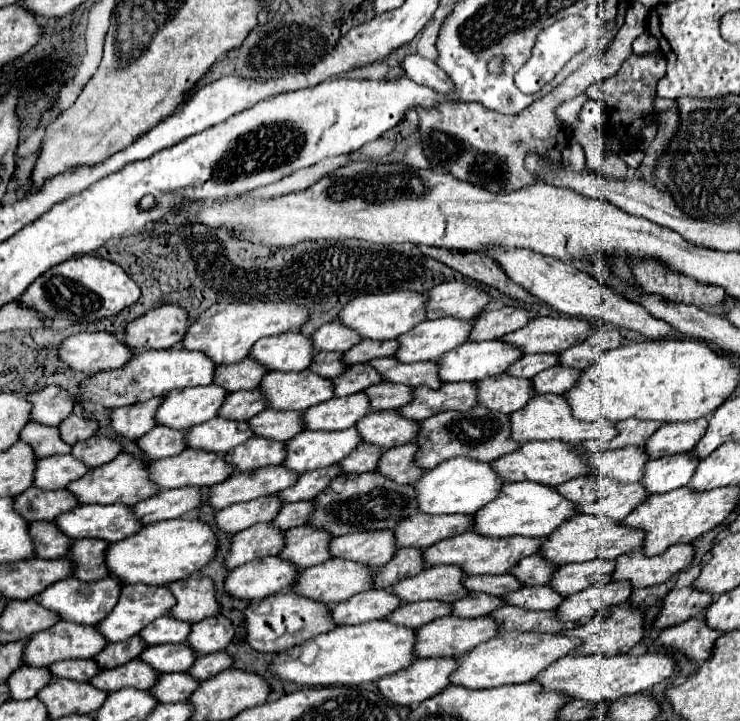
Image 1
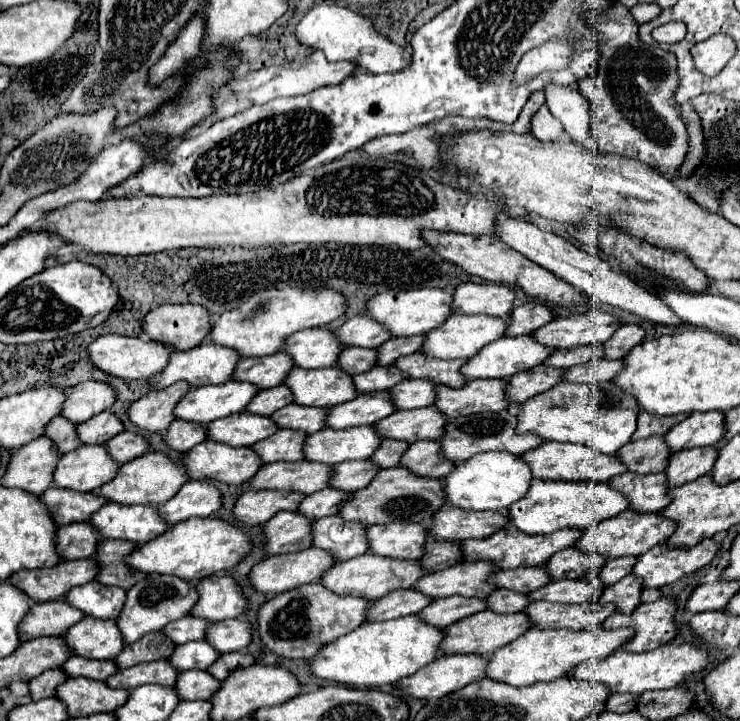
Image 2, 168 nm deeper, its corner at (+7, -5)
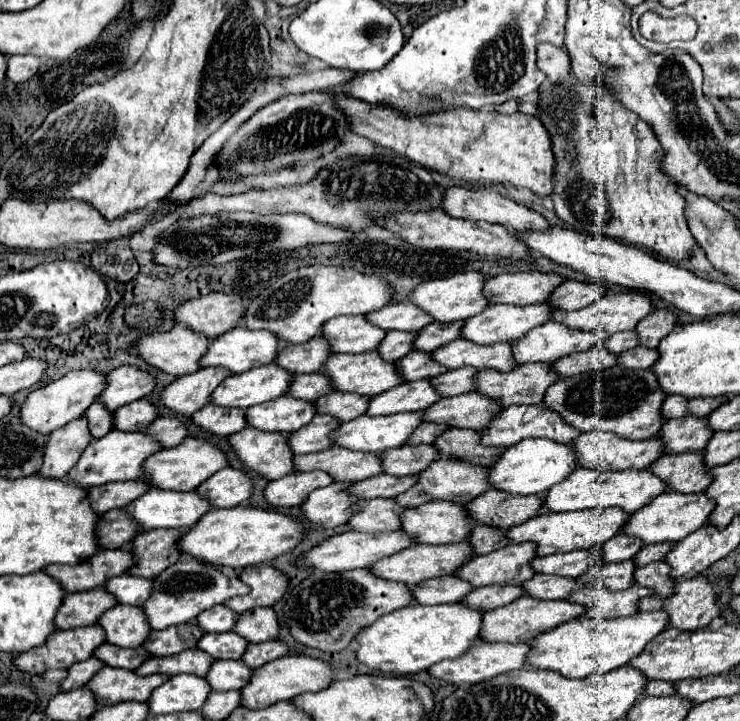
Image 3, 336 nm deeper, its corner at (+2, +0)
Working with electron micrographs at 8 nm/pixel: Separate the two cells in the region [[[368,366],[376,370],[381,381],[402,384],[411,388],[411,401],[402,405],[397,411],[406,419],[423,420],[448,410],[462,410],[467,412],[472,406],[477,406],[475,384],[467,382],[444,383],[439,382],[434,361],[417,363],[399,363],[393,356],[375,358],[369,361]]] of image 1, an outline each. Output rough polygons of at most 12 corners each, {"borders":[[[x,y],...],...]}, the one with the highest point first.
{"borders":[[[390,356],[368,366],[381,381],[439,389],[434,361],[399,363]],[[475,384],[418,386],[397,411],[423,420],[448,410],[477,406]]]}

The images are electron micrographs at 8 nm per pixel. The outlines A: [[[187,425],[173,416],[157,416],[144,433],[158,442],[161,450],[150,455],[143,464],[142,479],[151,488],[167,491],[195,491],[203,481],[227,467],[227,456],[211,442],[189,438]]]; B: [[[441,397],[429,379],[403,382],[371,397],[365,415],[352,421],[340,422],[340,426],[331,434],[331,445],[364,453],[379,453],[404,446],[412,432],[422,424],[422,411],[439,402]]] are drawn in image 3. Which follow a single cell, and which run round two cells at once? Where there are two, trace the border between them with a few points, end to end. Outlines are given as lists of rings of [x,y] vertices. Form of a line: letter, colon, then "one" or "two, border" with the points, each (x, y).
A: two, border (188, 437), (171, 447), (161, 448)
B: two, border (421, 412), (416, 410), (373, 416), (365, 414)

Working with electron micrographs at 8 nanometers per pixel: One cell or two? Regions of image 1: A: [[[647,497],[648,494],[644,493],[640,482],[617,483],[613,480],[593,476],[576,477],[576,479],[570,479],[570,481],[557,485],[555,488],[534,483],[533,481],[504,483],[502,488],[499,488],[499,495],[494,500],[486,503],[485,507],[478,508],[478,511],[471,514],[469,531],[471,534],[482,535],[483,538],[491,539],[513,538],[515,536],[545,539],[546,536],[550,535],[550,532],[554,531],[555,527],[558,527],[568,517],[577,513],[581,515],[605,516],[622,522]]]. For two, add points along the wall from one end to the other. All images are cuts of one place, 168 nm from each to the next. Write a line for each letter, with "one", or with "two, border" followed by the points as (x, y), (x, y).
A: two, border (555, 488), (556, 491), (573, 504), (577, 512)

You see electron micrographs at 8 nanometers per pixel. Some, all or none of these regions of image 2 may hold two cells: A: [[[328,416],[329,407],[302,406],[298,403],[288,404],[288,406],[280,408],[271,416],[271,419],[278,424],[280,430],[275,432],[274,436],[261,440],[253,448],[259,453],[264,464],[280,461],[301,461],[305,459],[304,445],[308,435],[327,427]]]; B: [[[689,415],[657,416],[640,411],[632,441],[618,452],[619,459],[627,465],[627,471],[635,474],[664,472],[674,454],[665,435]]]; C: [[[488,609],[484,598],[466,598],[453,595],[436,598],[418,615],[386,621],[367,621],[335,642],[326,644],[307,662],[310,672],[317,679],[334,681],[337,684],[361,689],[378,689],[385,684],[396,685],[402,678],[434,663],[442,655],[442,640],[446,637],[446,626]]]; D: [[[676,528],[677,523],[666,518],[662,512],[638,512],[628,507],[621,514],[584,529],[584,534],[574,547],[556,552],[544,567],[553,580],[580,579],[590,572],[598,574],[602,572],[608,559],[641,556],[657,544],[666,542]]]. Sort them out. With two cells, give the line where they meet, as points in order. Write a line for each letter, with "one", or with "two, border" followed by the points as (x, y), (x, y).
A: two, border (280, 429), (289, 427), (302, 430), (308, 434)
B: two, border (664, 435), (656, 434), (632, 441)
C: two, border (417, 615), (431, 624), (445, 627)
D: two, border (574, 547), (580, 548), (585, 552), (596, 552), (607, 559)

